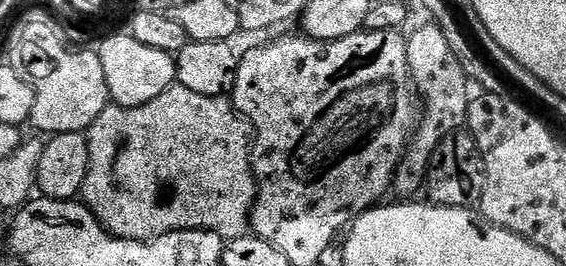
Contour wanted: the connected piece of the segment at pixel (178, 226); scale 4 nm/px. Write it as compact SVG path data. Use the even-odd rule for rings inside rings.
M174 84L167 92L155 96L155 100L142 106L118 106L116 104L106 106L104 112L89 127L87 137L89 140L89 171L85 177L85 183L81 186L80 197L84 205L89 207L89 211L100 222L105 223L110 233L120 238L147 242L150 238L158 238L167 232L176 230L214 230L221 235L222 239L232 240L242 237L250 229L253 201L257 199L257 179L253 176L251 161L251 130L228 97L199 96L199 92L191 92L191 88L183 88Z

